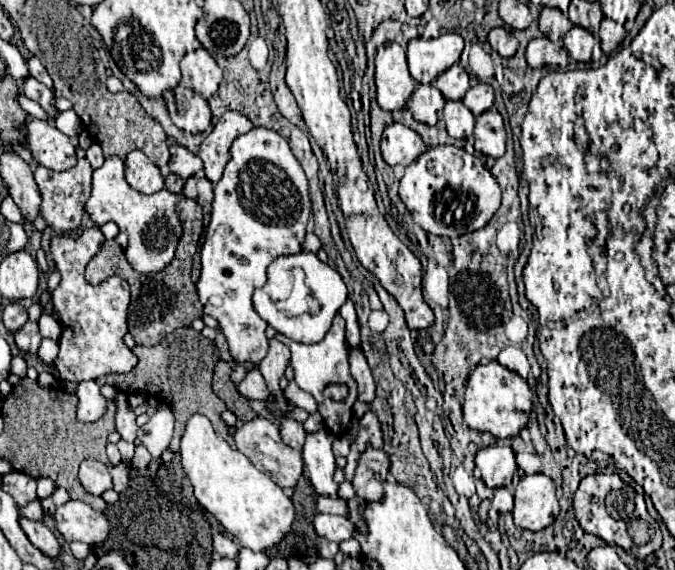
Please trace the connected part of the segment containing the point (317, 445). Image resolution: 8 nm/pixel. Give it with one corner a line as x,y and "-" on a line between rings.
320,430
316,434
306,436
304,444
304,464
306,464
306,474
314,486
314,490
320,496
328,498
340,498
338,496
338,484
334,482
334,456
332,456
332,434
328,430

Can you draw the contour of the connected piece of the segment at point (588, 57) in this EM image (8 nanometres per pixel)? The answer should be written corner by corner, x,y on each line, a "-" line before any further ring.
574,26
562,38
562,44
564,44
566,52
570,54
570,58
574,58
576,62
595,62
603,55
599,38
592,36
582,26

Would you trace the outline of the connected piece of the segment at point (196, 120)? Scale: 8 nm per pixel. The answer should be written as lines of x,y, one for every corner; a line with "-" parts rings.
176,86
176,90
170,92
170,100
172,98
174,98
174,104
168,102
170,116
172,116
172,122
180,130
198,134
198,132
204,132
210,128
212,112
204,98
200,98
196,92
192,92
184,86

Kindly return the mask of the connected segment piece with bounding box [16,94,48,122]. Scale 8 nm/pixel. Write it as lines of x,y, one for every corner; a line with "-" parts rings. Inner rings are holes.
20,94
20,96
16,96
16,100
18,100
18,104
22,106
22,110
28,114
28,122
32,120
32,118
38,118
41,120
47,120
48,116
42,110
40,105
36,102
32,102
32,100
28,100
24,94

